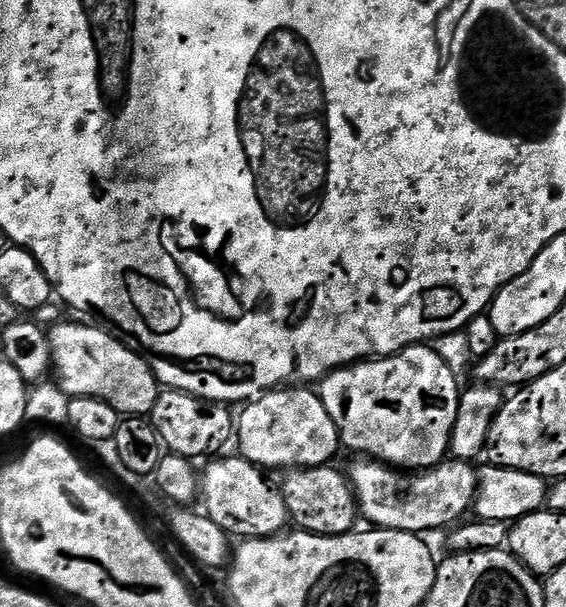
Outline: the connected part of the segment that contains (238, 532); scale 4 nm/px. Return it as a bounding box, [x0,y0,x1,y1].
[200,454,290,539]

